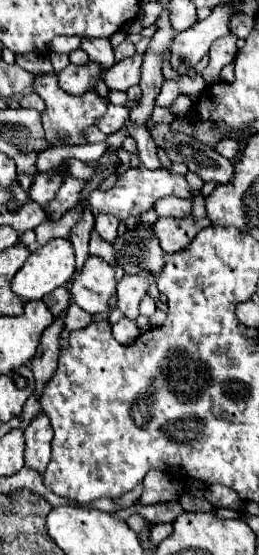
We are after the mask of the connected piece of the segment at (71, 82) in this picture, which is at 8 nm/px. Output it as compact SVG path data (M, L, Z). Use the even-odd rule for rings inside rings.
M86 63L86 65L68 65L58 73L60 87L70 95L84 95L86 91L96 87L96 81L104 79L104 69L98 63Z

